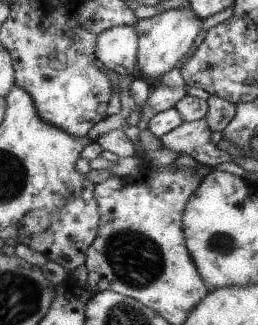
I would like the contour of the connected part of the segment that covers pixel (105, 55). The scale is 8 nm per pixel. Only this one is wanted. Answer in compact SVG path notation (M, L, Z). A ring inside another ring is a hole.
M117 25L95 37L96 59L119 77L128 77L136 62L137 33L129 25Z

